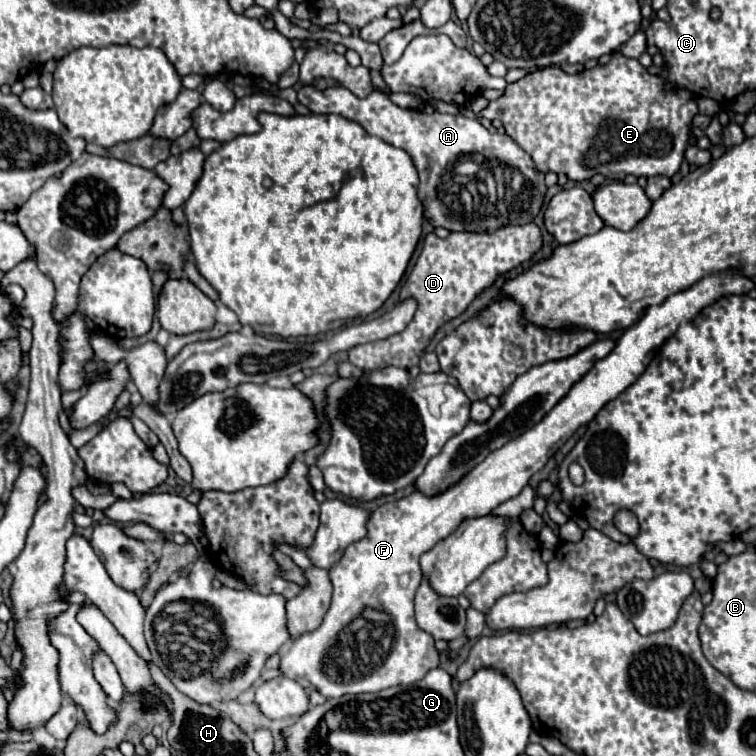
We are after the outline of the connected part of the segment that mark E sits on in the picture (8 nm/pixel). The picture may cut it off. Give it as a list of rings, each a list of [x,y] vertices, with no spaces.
[[[615,52],[611,56],[611,60],[605,64],[605,66],[595,66],[591,70],[583,70],[579,74],[567,74],[563,72],[561,68],[545,68],[545,70],[537,70],[537,72],[529,72],[525,78],[513,82],[507,86],[505,94],[499,98],[499,100],[493,100],[489,102],[489,106],[479,114],[483,118],[489,118],[489,120],[501,120],[507,134],[533,158],[533,162],[537,164],[537,168],[541,172],[555,172],[555,174],[567,174],[569,180],[575,180],[575,182],[583,182],[583,180],[589,180],[591,176],[595,174],[603,174],[607,180],[623,180],[627,174],[633,174],[633,176],[667,176],[671,178],[673,174],[677,174],[683,158],[685,158],[685,150],[687,150],[687,138],[689,138],[689,124],[693,120],[693,116],[697,114],[697,100],[691,92],[687,90],[681,90],[681,92],[675,92],[671,86],[667,86],[659,76],[653,76],[647,72],[647,68],[643,68],[639,64],[639,60],[631,60],[631,58],[625,58],[621,56],[619,52]]]

